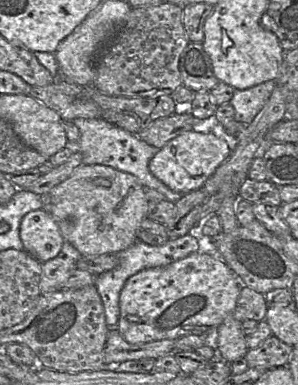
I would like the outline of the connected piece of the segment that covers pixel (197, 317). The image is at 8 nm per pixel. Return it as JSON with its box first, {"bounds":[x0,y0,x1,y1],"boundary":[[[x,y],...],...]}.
{"bounds":[116,252,244,344],"boundary":[[[192,252],[168,265],[140,270],[126,280],[120,292],[120,316],[116,329],[131,344],[215,332],[223,320],[233,314],[244,286],[242,279],[222,259],[204,252]]]}

